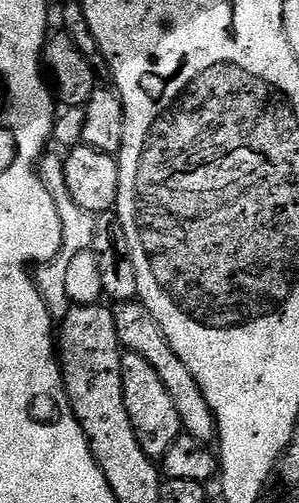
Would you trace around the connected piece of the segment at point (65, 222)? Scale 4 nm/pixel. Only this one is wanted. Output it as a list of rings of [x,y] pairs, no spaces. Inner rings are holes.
[[[57,159],[57,161],[46,161],[47,160],[44,160],[41,165],[41,176],[44,183],[47,184],[49,195],[53,195],[53,199],[57,203],[57,215],[61,215],[63,246],[52,261],[47,262],[45,265],[38,266],[33,280],[35,284],[39,286],[39,293],[45,299],[47,309],[50,311],[52,318],[62,319],[73,304],[65,291],[65,271],[69,271],[69,263],[73,259],[73,255],[79,255],[90,250],[91,244],[93,243],[96,214],[85,211],[81,207],[77,207],[77,203],[73,203],[73,199],[67,190],[67,184],[65,183],[63,161],[59,159]]]

